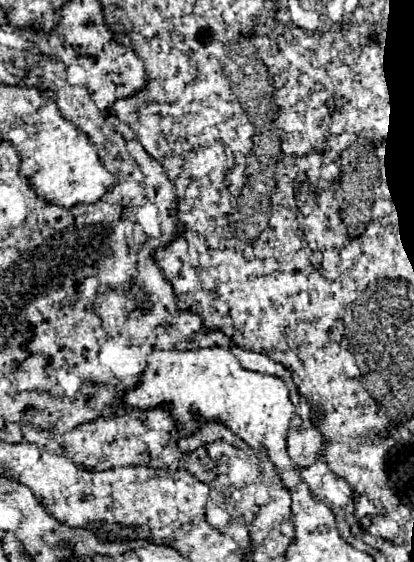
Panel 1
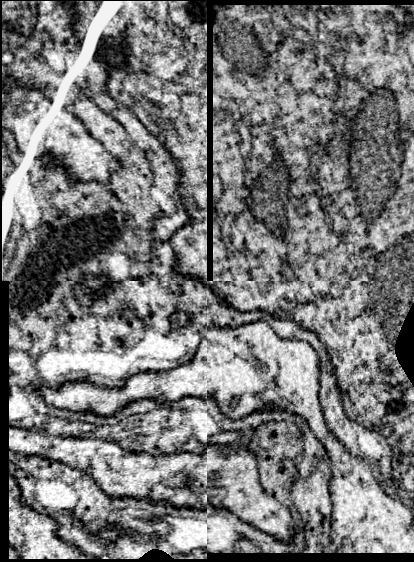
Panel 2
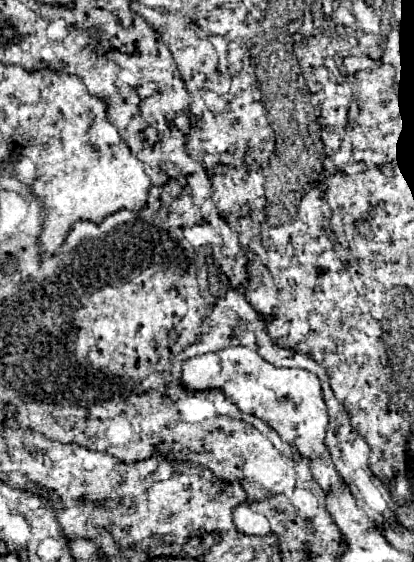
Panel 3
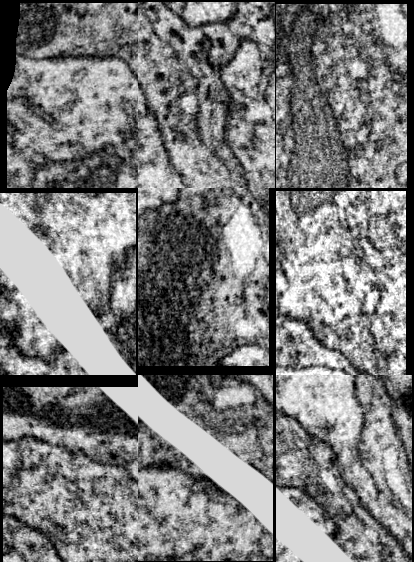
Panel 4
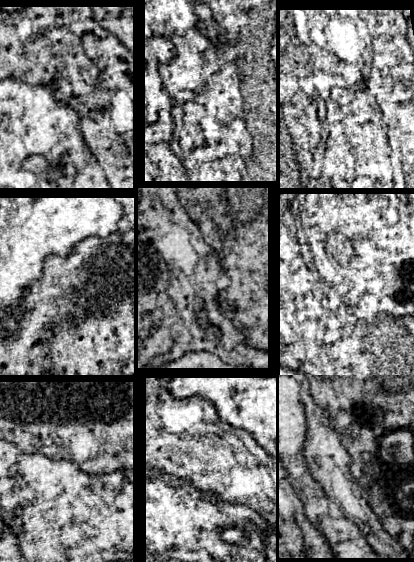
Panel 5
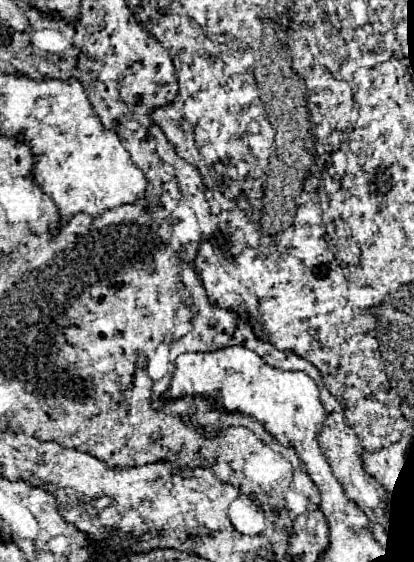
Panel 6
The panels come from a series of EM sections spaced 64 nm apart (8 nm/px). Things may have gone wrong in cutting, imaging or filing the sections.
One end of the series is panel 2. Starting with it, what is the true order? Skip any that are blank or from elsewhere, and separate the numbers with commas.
2, 1, 6, 3, 5, 4

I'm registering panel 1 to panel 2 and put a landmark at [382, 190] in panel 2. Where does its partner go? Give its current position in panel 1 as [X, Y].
[365, 225]

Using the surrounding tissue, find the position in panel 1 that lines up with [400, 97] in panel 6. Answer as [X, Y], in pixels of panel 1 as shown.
[376, 97]

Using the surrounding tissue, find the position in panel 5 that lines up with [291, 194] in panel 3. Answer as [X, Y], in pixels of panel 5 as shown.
[252, 197]

